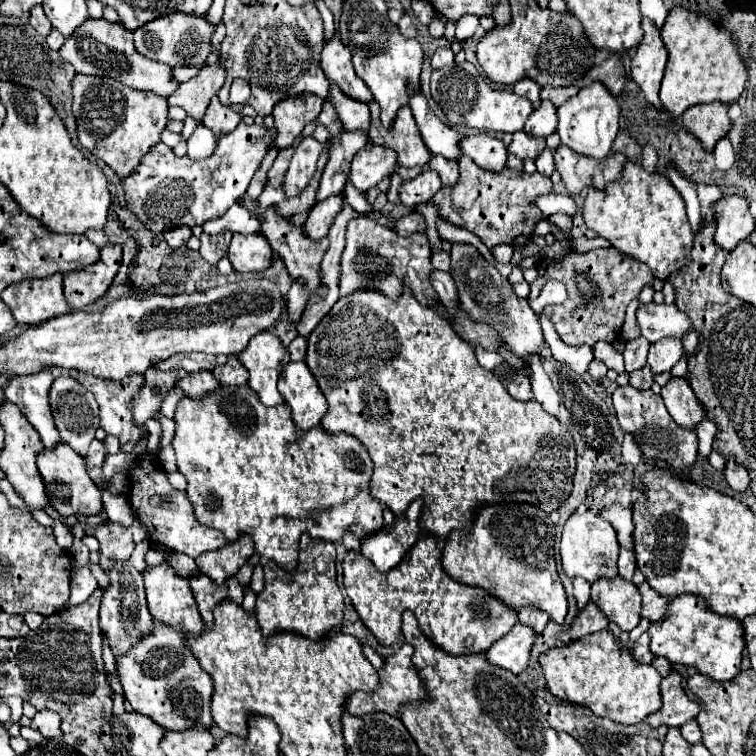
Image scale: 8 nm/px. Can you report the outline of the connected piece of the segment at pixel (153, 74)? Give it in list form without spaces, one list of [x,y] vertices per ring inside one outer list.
[[[89,18],[89,22],[85,22],[85,26],[81,26],[81,30],[77,30],[77,34],[73,34],[73,38],[65,40],[59,54],[65,62],[73,64],[79,74],[109,76],[109,78],[123,82],[125,86],[129,86],[133,90],[153,92],[161,98],[169,98],[179,86],[179,82],[173,80],[173,74],[171,74],[173,68],[171,66],[149,60],[135,50],[131,30],[127,30],[121,24],[107,22],[103,18],[101,20]]]

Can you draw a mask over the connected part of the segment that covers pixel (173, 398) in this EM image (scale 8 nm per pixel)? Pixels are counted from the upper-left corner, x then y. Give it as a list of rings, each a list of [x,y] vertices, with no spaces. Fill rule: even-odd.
[[[178,386],[173,387],[171,390],[169,390],[169,392],[167,392],[165,398],[163,399],[161,412],[166,417],[173,418],[175,409],[182,397],[183,391]]]

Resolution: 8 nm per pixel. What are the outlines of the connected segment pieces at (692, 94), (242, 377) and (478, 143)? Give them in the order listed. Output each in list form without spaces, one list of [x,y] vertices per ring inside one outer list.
[[[677,6],[669,12],[667,22],[661,28],[661,40],[669,52],[669,60],[661,82],[659,98],[663,110],[671,118],[681,116],[687,108],[695,104],[731,104],[739,100],[741,92],[745,90],[747,70],[731,34],[725,28],[713,24],[707,16]]]
[[[229,356],[229,362],[225,366],[213,370],[213,376],[223,386],[243,386],[247,384],[249,374],[245,374],[245,366],[241,366],[241,362],[237,362],[235,356]]]
[[[489,134],[467,136],[461,142],[461,150],[477,166],[481,166],[487,172],[499,174],[507,168],[507,148],[505,148],[505,144],[501,140],[489,136]]]

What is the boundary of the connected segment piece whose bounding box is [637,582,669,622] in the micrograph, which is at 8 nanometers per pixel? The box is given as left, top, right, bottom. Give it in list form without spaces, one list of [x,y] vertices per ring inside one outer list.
[[[647,582],[637,586],[641,596],[643,596],[643,608],[641,608],[641,618],[647,618],[649,622],[657,622],[661,620],[661,616],[665,614],[665,606],[669,602],[669,598],[657,594]]]

